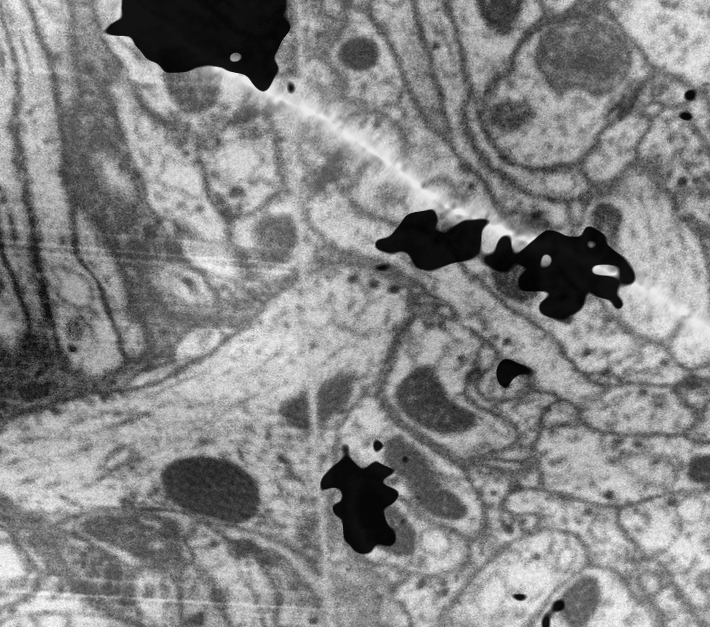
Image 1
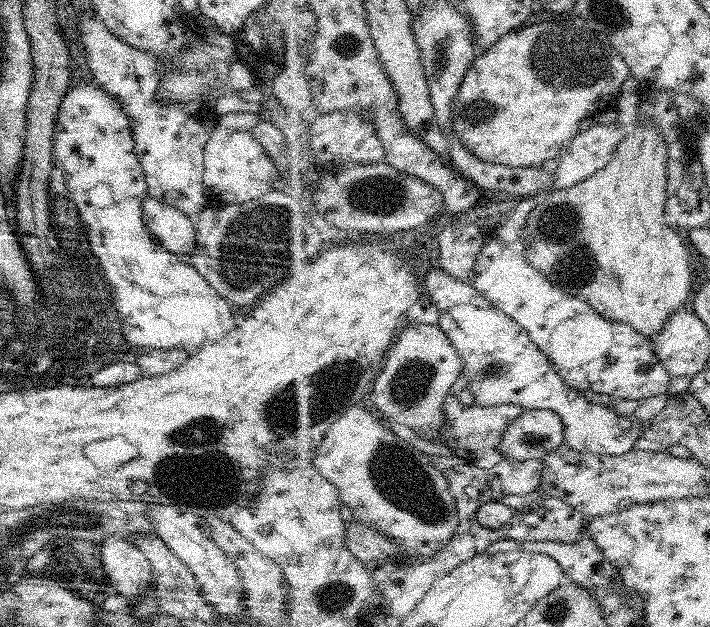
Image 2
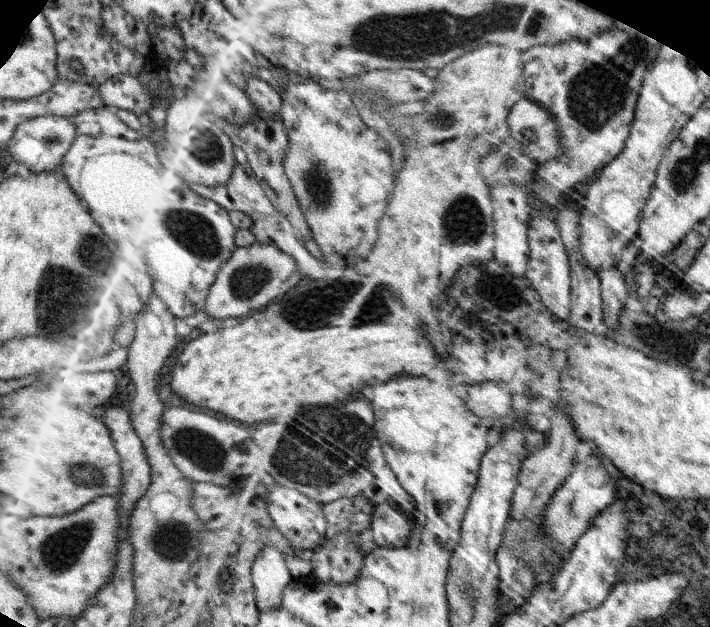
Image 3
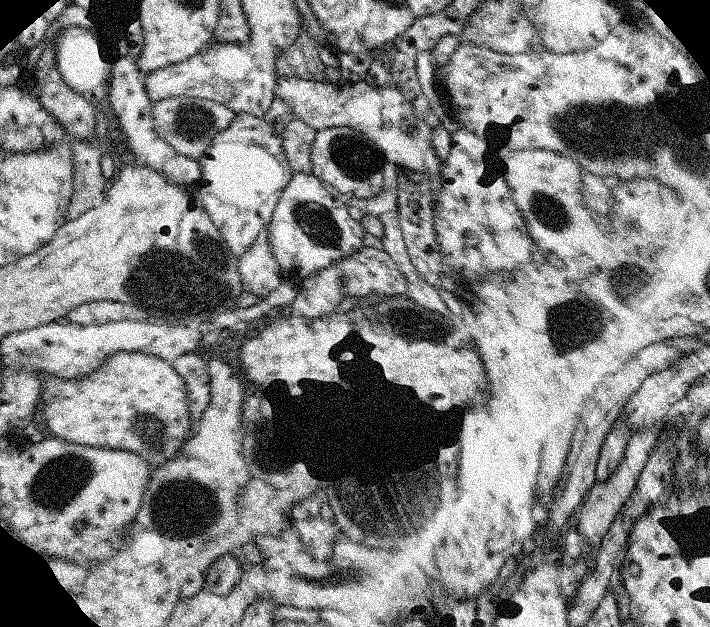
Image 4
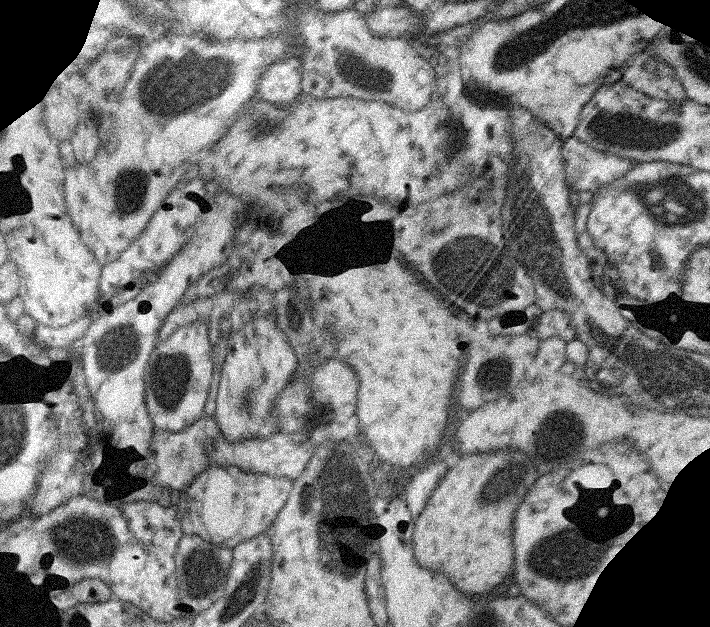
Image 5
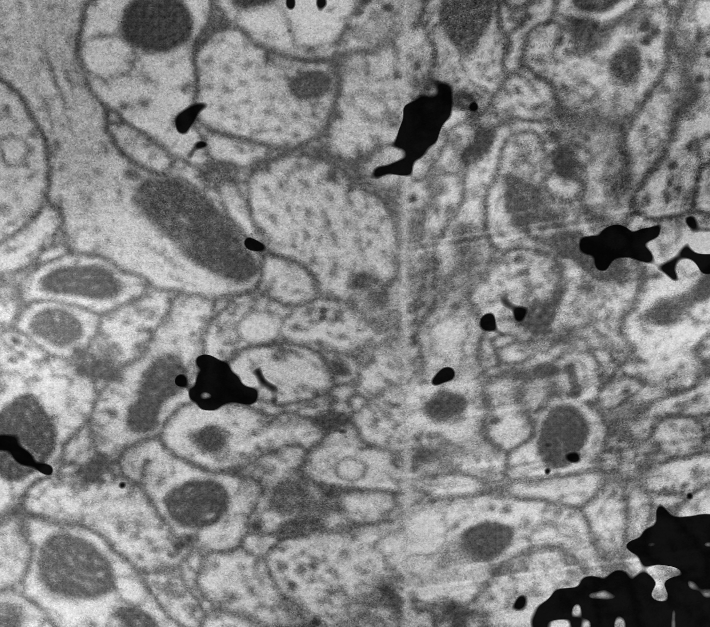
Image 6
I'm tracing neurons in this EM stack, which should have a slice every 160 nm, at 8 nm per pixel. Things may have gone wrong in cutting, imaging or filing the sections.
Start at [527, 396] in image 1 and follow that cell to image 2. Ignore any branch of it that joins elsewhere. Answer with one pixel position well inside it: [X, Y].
[472, 433]

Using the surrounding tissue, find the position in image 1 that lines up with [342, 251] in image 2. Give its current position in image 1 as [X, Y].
[345, 251]

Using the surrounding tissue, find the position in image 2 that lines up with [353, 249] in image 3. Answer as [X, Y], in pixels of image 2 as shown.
[338, 448]

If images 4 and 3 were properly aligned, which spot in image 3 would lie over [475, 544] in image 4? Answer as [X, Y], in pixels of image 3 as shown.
[443, 445]

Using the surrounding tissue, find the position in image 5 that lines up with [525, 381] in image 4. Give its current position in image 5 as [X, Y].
[344, 160]

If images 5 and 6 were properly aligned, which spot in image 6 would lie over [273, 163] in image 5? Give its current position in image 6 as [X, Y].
[435, 450]

